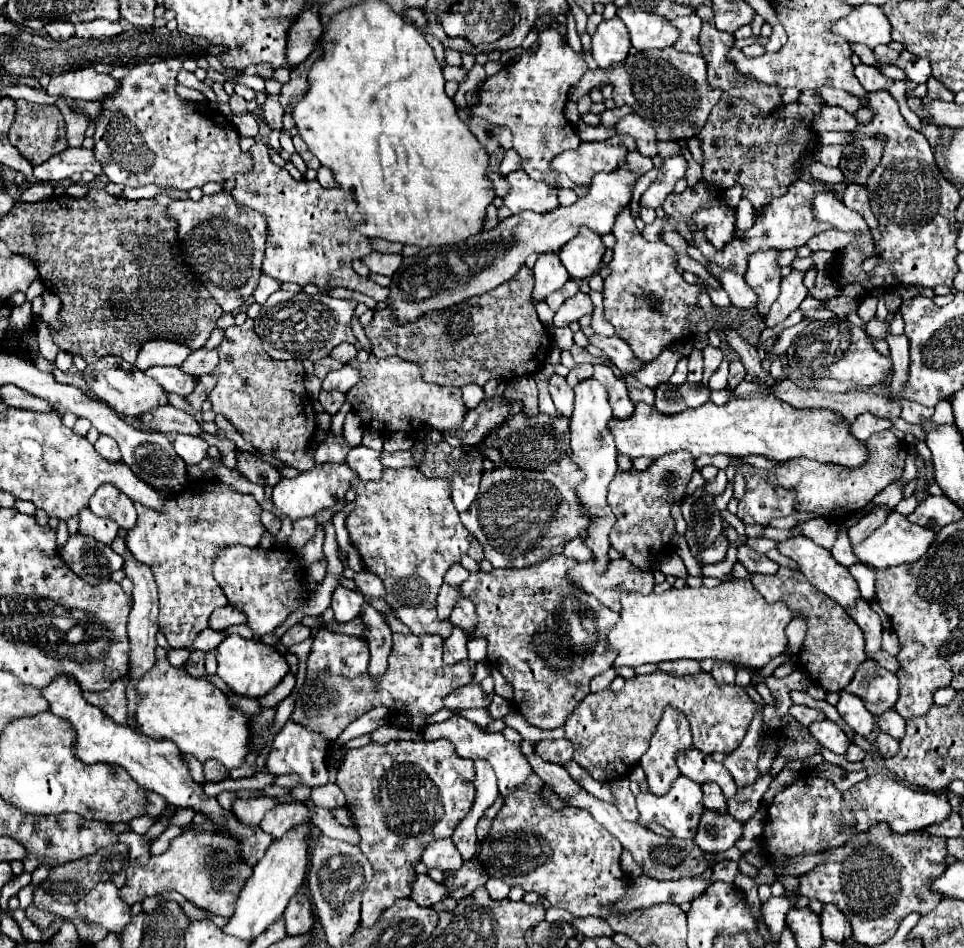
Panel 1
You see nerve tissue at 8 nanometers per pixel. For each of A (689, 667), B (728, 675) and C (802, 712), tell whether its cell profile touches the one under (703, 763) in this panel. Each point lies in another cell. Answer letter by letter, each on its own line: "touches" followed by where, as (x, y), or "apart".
A: apart
B: apart
C: apart

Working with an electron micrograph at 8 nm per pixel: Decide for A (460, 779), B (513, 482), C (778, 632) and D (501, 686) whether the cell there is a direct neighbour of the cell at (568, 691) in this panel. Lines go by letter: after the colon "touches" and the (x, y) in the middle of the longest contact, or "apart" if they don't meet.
A: apart
B: touches (529, 565)
C: touches (605, 639)
D: touches (506, 679)

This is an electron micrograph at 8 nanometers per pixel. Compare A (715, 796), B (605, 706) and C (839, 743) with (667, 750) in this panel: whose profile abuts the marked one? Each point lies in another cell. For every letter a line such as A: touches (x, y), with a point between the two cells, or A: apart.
A: apart
B: touches (658, 722)
C: apart

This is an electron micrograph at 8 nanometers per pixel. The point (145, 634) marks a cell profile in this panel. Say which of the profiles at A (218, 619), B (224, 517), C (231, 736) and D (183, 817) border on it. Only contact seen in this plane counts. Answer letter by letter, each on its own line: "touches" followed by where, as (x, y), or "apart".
A: apart
B: touches (153, 578)
C: touches (151, 667)
D: apart

